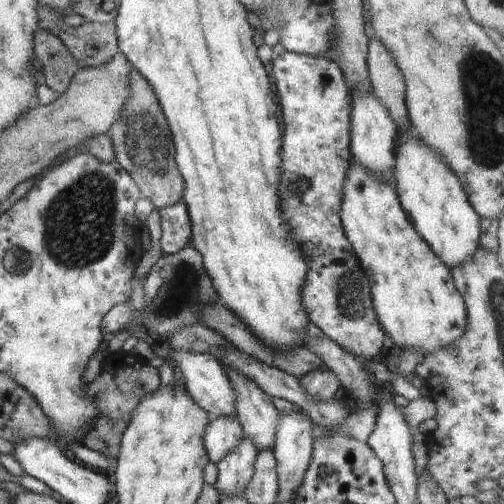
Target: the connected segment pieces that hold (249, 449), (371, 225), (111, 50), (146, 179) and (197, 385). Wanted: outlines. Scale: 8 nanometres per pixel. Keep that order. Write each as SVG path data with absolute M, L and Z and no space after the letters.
M243 438L230 454L226 454L218 462L218 474L214 488L218 490L222 498L243 496L252 480L257 454L258 450L254 442L250 438Z
M352 161L340 212L344 234L370 279L382 331L402 350L416 350L422 356L450 348L462 338L467 321L464 298L454 286L452 271L409 222L394 185L374 178L362 164Z
M85 21L77 29L80 34L74 34L74 40L79 41L68 42L66 48L81 67L100 67L119 51L115 23Z
M130 72L128 84L130 96L124 102L122 114L108 130L113 144L115 159L128 172L138 187L140 197L148 198L154 208L168 208L178 204L183 197L184 179L176 166L174 139L166 116L162 114L160 102L140 72Z
M174 351L174 362L182 372L182 386L188 390L194 402L205 410L213 419L215 417L236 417L236 390L224 371L224 366L219 359L209 354L192 354L192 352Z

